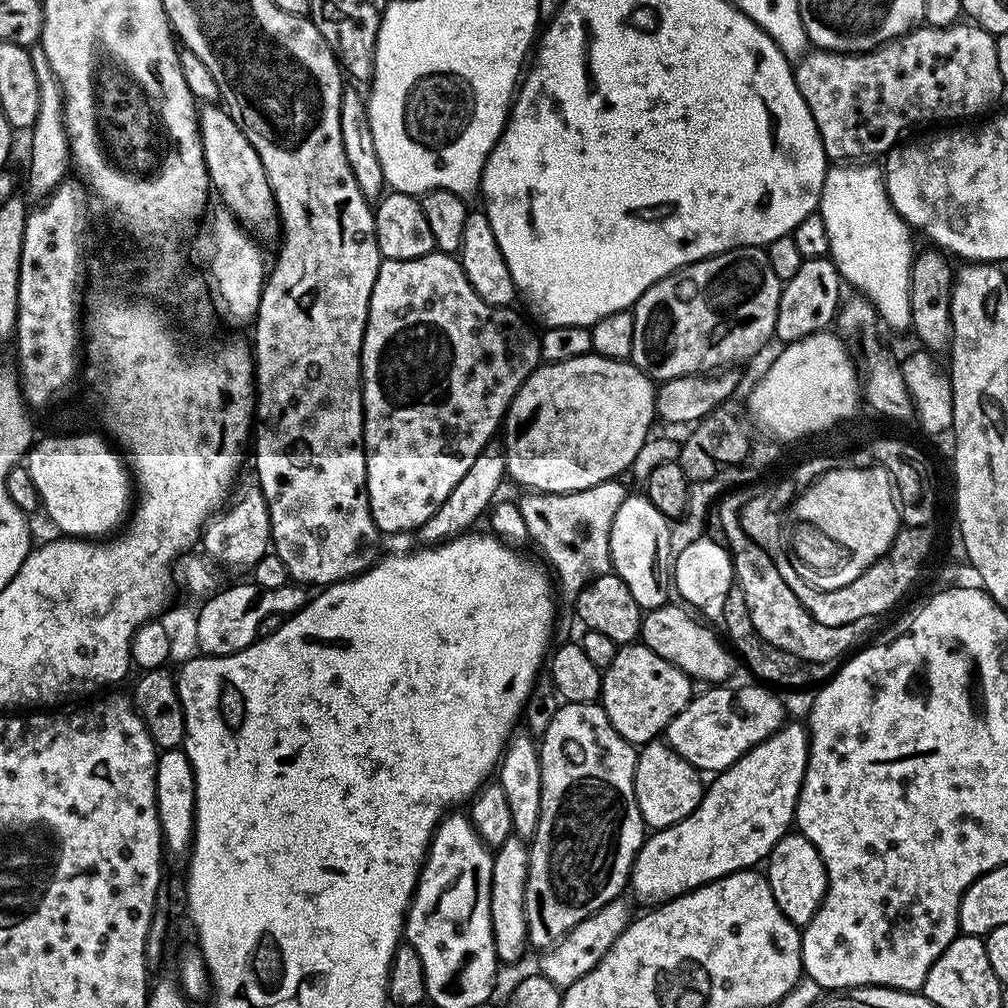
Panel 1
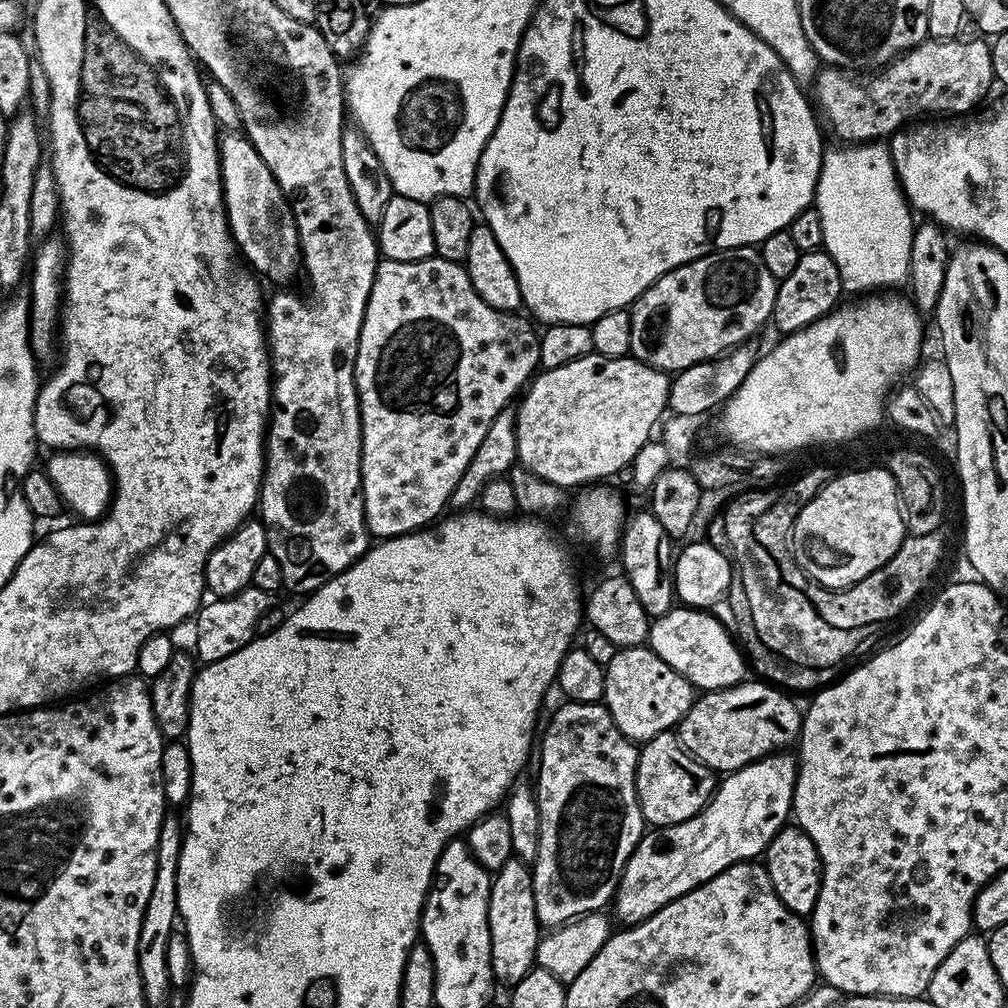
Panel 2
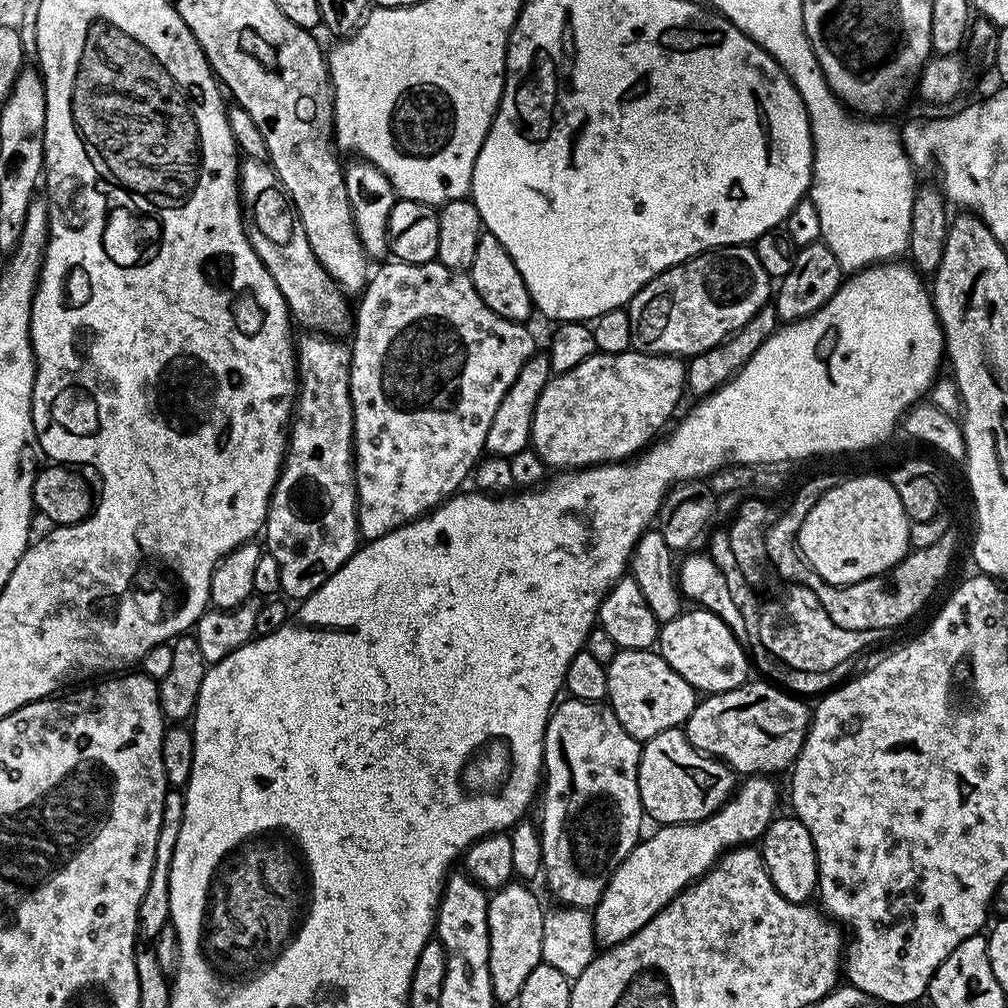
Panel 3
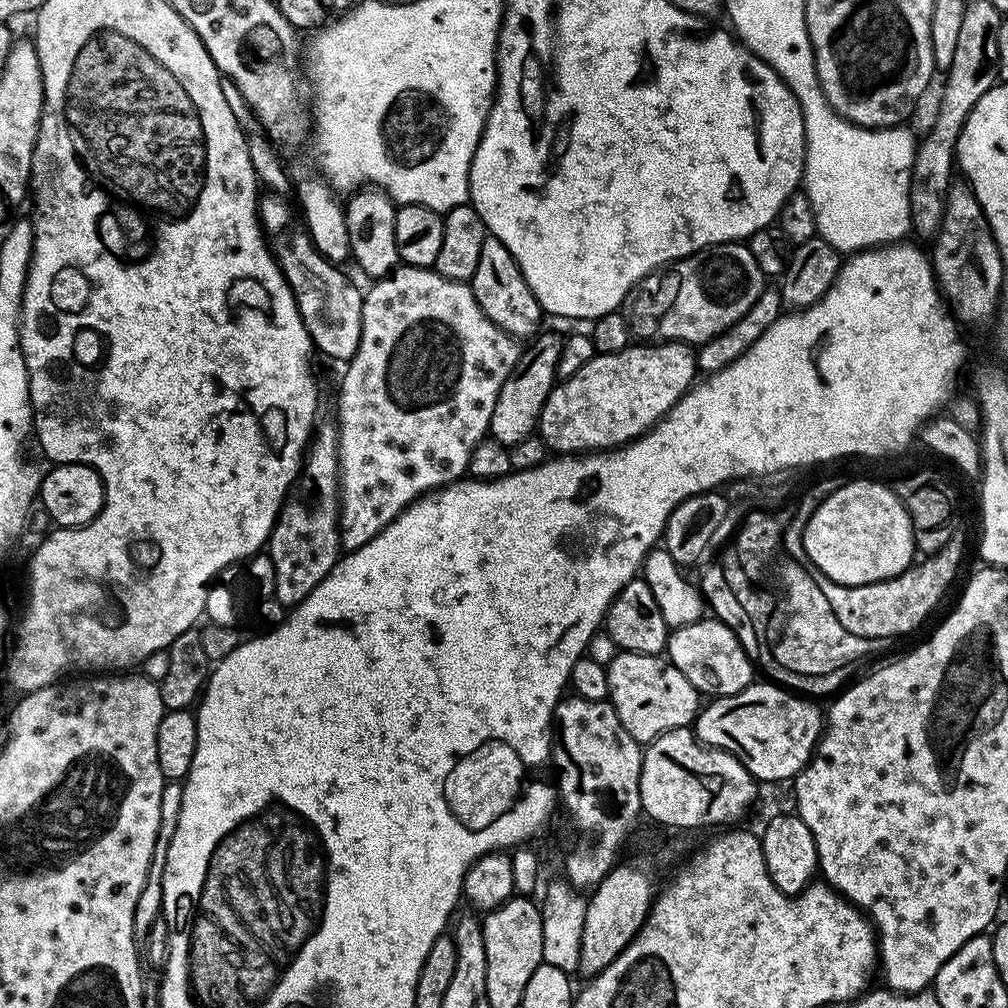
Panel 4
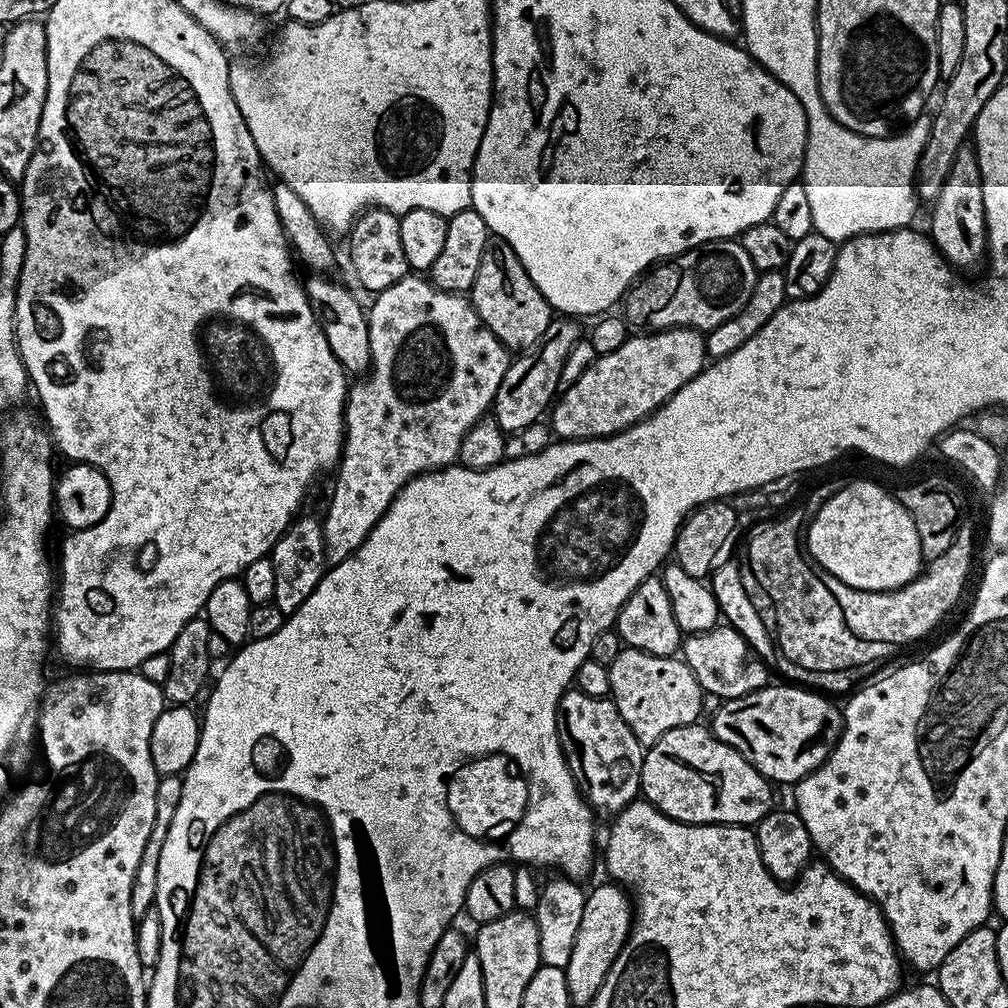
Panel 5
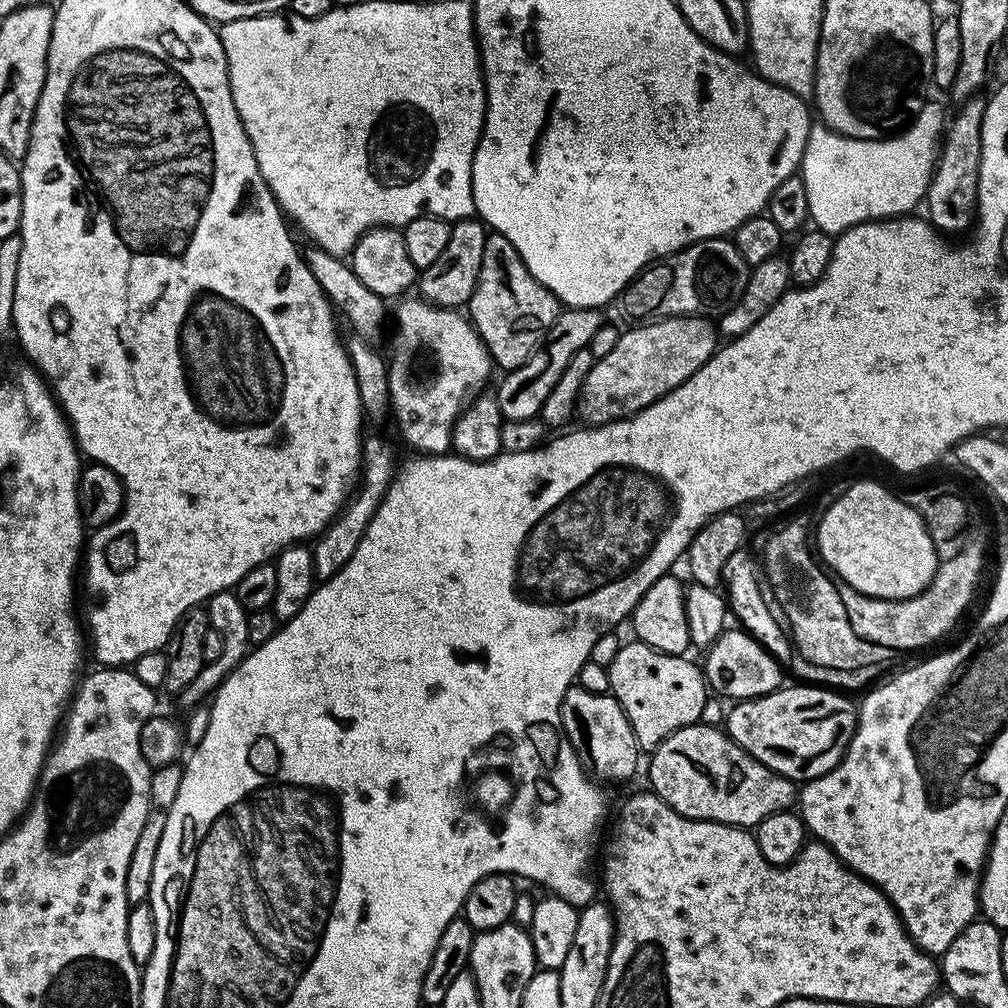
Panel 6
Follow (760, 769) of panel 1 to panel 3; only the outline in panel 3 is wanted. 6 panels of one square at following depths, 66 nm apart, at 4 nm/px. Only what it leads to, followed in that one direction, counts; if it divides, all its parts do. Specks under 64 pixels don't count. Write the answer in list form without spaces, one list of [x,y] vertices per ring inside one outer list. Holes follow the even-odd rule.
[[[749,775],[743,781],[745,784],[741,788],[739,785],[728,803],[723,804],[713,816],[692,824],[665,824],[657,827],[653,836],[645,835],[636,848],[630,850],[628,857],[613,870],[602,898],[596,903],[595,908],[591,909],[597,945],[609,949],[615,944],[626,942],[631,936],[638,934],[642,926],[650,923],[671,900],[675,900],[689,884],[695,884],[725,852],[759,841],[778,812],[774,780],[767,775]]]

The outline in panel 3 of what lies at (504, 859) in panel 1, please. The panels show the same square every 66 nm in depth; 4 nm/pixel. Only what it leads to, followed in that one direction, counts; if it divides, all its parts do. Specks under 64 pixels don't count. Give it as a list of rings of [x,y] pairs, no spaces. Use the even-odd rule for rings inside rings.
[[[509,882],[504,888],[495,889],[488,901],[488,965],[492,999],[497,1005],[515,1005],[520,999],[527,976],[534,970],[534,966],[542,963],[542,926],[546,908],[540,905],[539,898],[528,888],[531,887],[524,882]]]

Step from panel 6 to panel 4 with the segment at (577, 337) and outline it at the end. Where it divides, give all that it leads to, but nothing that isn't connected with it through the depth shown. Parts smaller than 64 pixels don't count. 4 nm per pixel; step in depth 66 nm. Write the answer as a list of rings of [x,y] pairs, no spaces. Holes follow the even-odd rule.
[[[543,332],[529,343],[533,343],[529,348],[527,345],[521,351],[520,360],[514,366],[510,378],[506,378],[506,382],[502,382],[502,390],[498,390],[498,402],[494,402],[494,414],[490,418],[488,431],[491,439],[507,449],[533,435],[542,414],[542,406],[558,380],[556,367],[562,354],[564,340],[552,332]]]

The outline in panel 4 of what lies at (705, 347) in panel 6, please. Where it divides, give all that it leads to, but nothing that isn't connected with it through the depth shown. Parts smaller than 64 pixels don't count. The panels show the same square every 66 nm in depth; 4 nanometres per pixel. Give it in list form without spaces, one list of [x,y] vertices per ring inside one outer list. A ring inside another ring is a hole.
[[[636,342],[621,352],[597,354],[582,370],[553,387],[542,406],[538,435],[556,454],[595,454],[622,448],[663,420],[693,387],[697,376],[696,353],[687,344]]]

